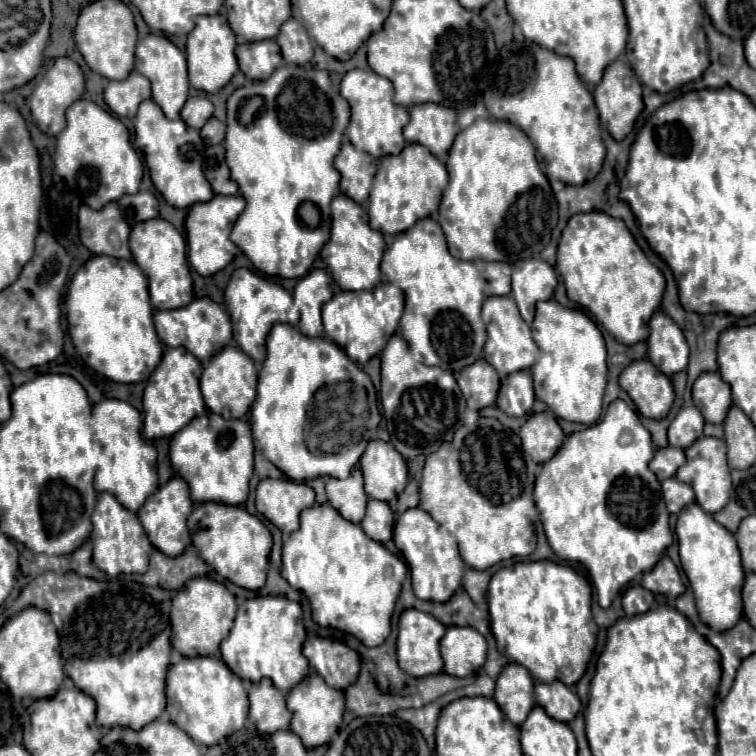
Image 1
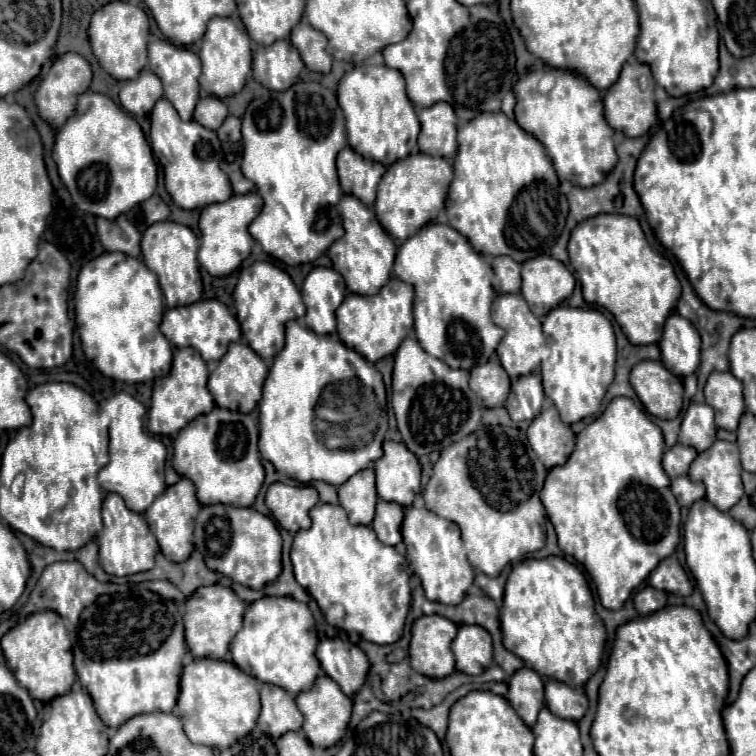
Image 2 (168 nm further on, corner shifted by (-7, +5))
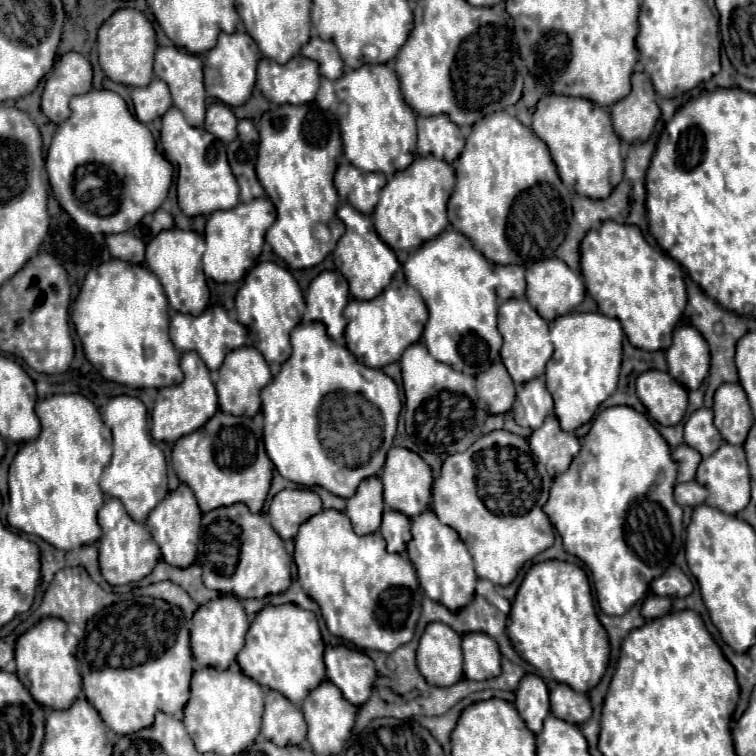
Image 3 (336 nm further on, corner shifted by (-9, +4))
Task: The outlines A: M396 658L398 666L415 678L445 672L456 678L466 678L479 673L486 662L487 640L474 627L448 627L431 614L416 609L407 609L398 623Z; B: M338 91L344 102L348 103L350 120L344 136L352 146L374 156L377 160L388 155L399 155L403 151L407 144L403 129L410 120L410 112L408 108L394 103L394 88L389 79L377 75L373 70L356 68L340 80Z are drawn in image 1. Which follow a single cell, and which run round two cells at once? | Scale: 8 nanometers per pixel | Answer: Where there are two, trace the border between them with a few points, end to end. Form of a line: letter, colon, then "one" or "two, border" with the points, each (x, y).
A: two, border (446, 628), (439, 642), (443, 671)
B: one

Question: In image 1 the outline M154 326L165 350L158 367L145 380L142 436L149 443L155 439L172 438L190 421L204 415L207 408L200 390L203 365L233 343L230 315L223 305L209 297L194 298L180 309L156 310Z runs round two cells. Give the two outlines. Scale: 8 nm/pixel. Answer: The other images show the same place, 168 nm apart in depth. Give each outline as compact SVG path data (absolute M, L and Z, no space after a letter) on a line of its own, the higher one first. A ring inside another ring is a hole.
M209 297L194 298L194 301L180 309L156 310L154 326L156 335L165 348L183 347L195 355L203 365L219 354L224 347L233 343L230 315L224 310L223 305L215 303Z
M183 347L165 348L161 362L145 380L143 393L142 436L149 443L160 438L172 438L193 419L204 415L207 408L200 390L200 377L204 366Z

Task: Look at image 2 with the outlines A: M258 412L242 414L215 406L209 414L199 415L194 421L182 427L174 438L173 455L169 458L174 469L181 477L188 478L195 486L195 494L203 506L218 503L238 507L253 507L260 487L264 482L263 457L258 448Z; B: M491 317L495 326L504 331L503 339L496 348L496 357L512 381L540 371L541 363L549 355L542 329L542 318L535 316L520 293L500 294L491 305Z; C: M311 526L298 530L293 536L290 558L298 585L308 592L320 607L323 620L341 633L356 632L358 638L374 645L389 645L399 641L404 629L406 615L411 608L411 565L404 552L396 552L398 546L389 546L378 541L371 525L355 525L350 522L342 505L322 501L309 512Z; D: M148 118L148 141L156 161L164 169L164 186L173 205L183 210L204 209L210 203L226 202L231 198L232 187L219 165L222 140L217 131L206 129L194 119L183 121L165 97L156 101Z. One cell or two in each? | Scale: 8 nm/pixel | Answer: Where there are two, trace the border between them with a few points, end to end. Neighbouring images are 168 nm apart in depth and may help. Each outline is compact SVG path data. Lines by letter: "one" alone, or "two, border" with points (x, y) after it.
A: one
B: one
C: one
D: one

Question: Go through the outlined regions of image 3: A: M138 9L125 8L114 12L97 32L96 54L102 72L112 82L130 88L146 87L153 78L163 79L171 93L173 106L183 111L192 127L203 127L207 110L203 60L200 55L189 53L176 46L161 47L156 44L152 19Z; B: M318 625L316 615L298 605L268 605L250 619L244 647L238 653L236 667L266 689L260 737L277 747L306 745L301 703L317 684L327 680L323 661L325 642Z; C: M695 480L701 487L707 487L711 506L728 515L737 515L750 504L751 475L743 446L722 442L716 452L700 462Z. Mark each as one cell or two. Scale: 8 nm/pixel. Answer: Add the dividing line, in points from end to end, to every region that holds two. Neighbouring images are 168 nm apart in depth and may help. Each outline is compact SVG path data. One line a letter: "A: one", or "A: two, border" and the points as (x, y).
A: two, border (157, 46), (152, 59), (152, 71), (156, 76)
B: two, border (266, 690), (278, 690), (300, 706)
C: one

